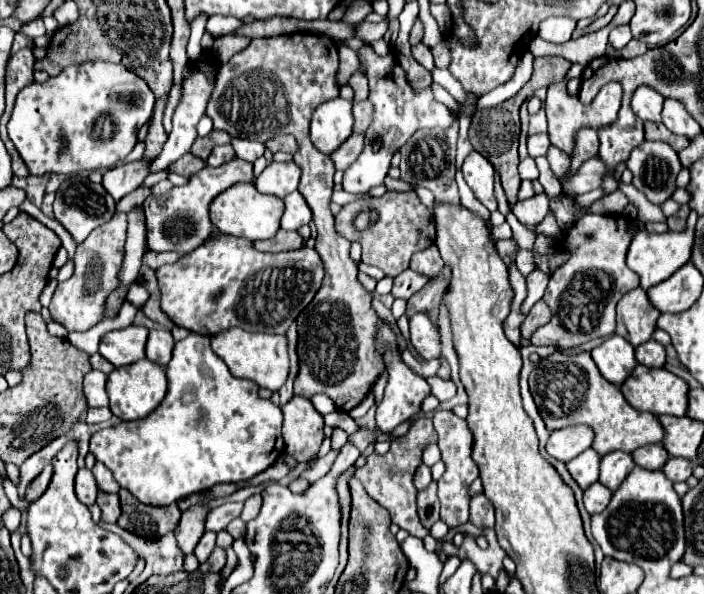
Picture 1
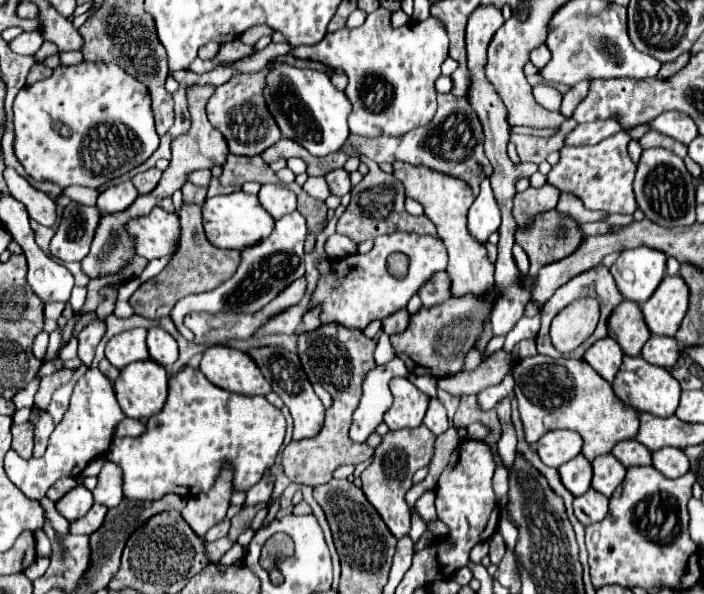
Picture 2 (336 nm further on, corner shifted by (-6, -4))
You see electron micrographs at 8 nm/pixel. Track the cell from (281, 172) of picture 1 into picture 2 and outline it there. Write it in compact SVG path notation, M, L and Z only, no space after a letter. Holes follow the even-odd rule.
M262 185L260 193L258 193L258 199L262 203L262 207L274 217L274 219L280 219L284 217L286 213L292 213L296 211L296 195L280 185Z

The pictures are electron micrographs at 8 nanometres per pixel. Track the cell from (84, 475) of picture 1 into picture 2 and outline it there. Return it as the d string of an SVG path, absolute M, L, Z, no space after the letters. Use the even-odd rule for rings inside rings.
M78 485L56 501L56 511L68 521L76 521L82 515L86 515L86 511L90 511L92 505L94 505L92 493L84 485Z

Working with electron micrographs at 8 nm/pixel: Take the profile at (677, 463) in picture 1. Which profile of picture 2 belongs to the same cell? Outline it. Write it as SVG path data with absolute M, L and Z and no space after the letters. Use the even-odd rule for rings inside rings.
M662 447L652 453L652 465L666 477L680 477L688 471L688 459L682 449Z

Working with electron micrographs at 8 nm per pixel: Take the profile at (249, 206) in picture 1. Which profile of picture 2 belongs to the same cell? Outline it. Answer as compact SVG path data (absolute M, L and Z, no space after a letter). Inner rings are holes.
M236 191L230 195L216 195L216 197L206 199L202 205L202 217L204 217L204 231L206 231L208 241L220 249L250 247L266 239L266 235L270 235L270 231L274 229L274 219L272 215L266 215L266 211L262 211L258 197L248 195L244 191Z

